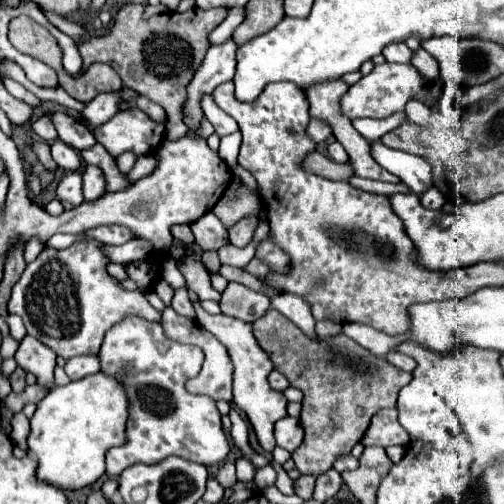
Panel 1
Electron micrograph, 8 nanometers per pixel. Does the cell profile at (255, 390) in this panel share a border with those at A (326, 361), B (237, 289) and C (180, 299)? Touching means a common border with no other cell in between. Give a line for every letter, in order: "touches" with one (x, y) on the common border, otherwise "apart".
A: touches (261, 347)
B: touches (235, 317)
C: touches (193, 309)

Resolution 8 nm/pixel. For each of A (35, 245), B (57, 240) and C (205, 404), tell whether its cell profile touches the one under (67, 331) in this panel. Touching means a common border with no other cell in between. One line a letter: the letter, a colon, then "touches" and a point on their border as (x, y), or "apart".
A: touches (37, 254)
B: touches (61, 248)
C: touches (119, 321)

